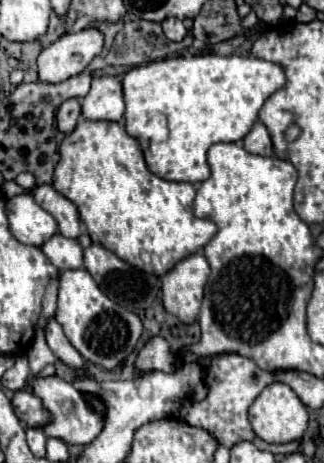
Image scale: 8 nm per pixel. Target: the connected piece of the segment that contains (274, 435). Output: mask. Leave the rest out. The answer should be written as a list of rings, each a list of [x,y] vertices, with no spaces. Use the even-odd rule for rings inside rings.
[[[275,382],[269,384],[253,402],[253,406],[249,408],[249,420],[251,426],[255,430],[255,436],[259,436],[265,442],[273,442],[273,444],[283,444],[283,442],[293,442],[299,440],[305,430],[307,430],[307,408],[301,402],[301,398],[283,382]]]

